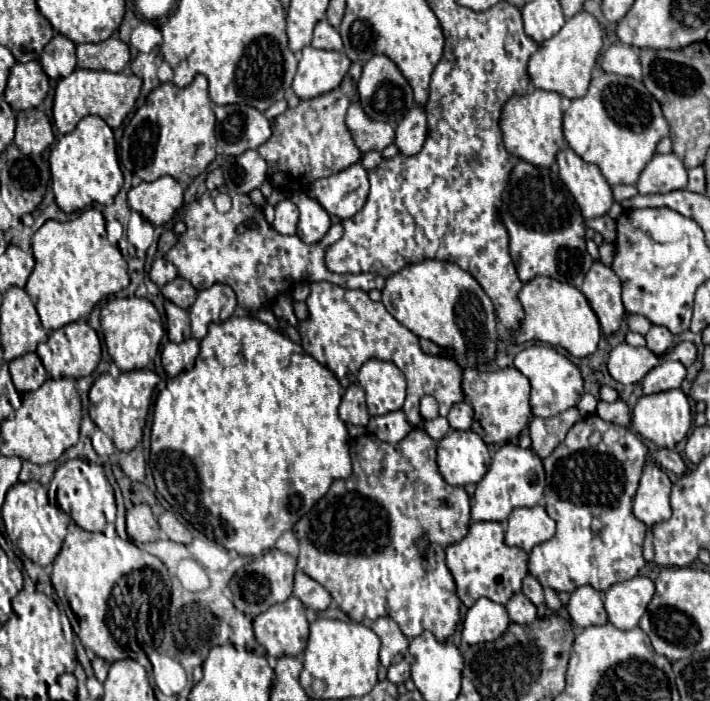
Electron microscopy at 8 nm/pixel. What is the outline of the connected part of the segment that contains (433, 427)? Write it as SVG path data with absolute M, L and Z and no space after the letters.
M438 416L438 418L434 418L434 420L428 420L428 422L424 424L424 430L426 430L436 442L440 442L440 440L450 432L450 424L448 424L446 418Z

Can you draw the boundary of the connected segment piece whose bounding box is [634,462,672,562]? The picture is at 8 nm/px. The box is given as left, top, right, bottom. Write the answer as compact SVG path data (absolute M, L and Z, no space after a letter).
M648 462L634 498L634 516L644 522L647 530L643 543L646 562L651 562L654 557L652 528L670 518L670 488L672 482L666 472Z

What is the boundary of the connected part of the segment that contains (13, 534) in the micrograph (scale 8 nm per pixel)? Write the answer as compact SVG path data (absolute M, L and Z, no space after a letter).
M62 466L56 470L47 487L36 481L18 482L16 486L12 486L12 490L8 490L6 502L2 506L2 519L6 524L6 534L24 552L24 556L28 556L38 566L48 566L56 558L71 521L70 516L59 507L56 496L62 480L72 478L72 474L58 472L60 468Z

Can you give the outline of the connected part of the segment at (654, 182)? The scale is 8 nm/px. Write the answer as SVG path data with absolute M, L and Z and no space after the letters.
M656 154L638 178L638 194L666 194L688 184L686 168L676 154Z

